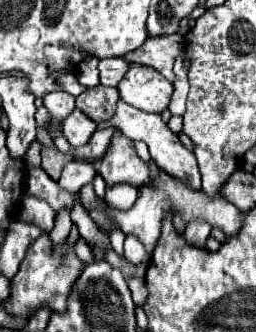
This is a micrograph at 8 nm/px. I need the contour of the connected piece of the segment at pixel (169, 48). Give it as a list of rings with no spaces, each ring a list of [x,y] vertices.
[[[147,36],[145,44],[133,52],[127,52],[123,58],[135,64],[151,66],[161,72],[169,82],[175,82],[173,64],[175,58],[183,52],[183,36]]]

